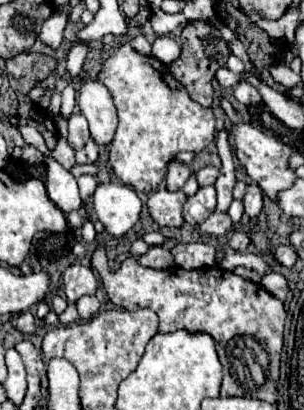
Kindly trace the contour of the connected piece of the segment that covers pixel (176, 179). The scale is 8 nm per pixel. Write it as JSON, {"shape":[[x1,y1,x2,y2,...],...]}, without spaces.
{"shape":[[171,162,169,164,169,172,165,178,165,186,173,192,173,190,181,190,183,184,187,182,187,178,191,176,191,168,183,162]]}

